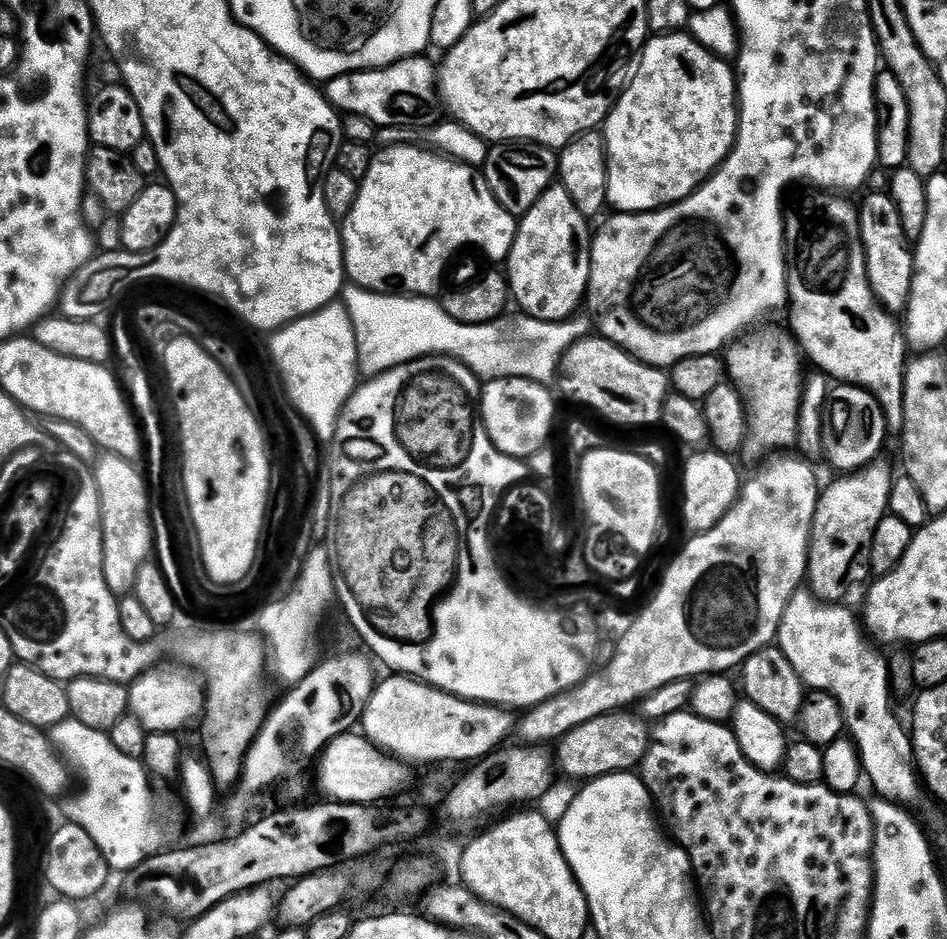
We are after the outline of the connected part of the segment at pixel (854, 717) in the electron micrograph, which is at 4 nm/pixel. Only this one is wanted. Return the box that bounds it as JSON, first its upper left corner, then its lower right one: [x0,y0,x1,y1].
[778,590,926,810]

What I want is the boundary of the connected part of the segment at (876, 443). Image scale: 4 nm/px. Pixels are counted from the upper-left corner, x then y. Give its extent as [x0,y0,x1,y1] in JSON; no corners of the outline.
[824,384,888,473]

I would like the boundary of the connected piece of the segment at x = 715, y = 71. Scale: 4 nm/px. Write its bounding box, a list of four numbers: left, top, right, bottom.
[602,32,738,213]

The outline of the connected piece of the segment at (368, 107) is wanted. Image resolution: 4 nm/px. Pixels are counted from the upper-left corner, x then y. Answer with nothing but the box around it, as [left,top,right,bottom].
[326,55,442,128]

